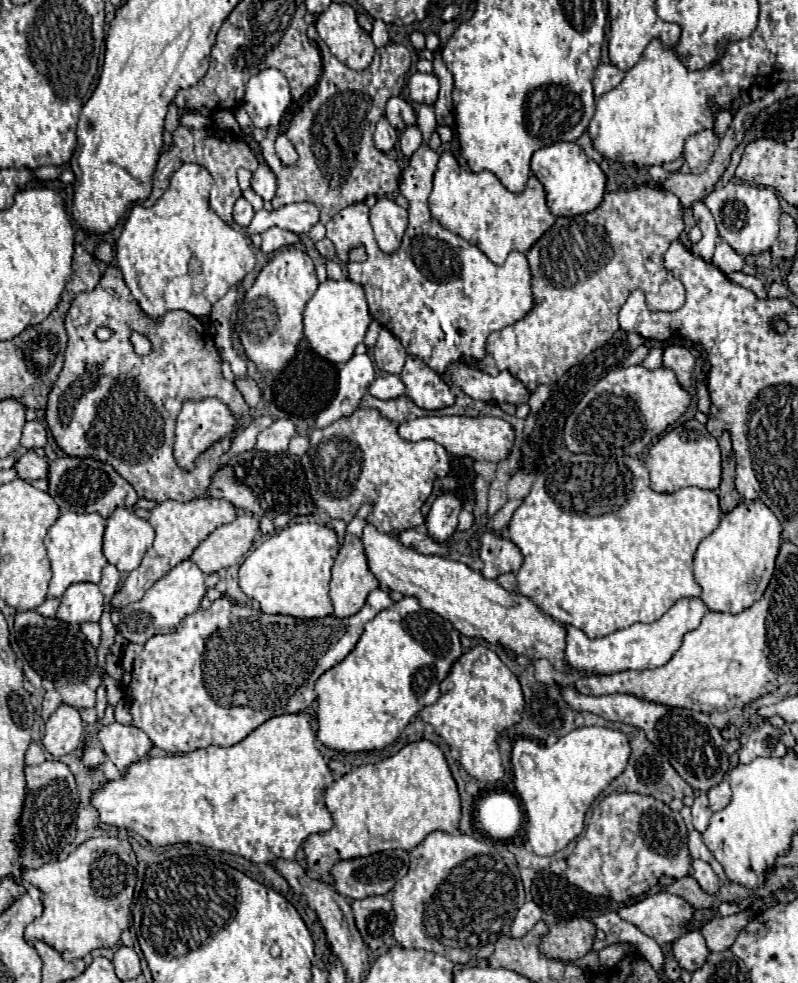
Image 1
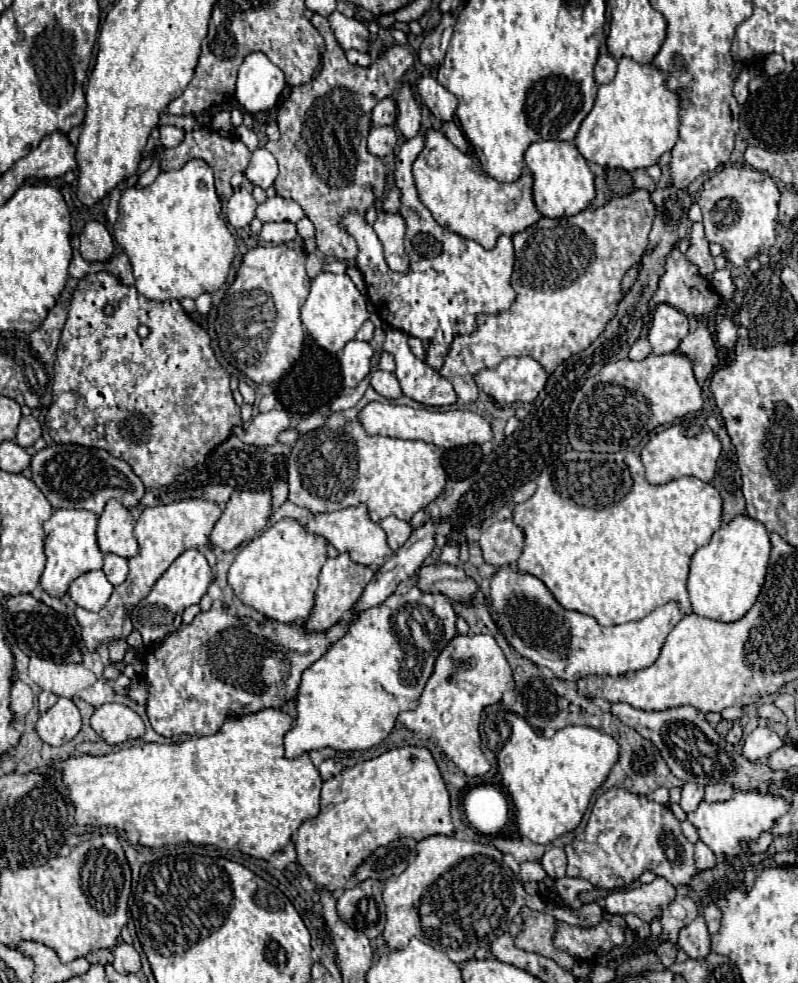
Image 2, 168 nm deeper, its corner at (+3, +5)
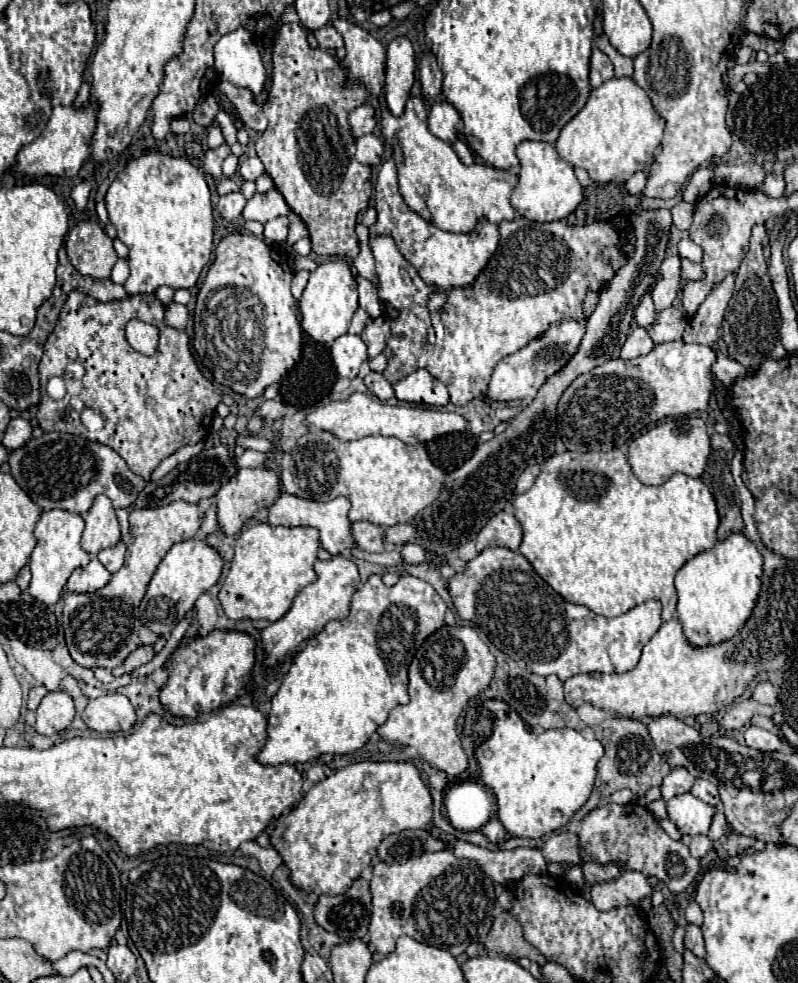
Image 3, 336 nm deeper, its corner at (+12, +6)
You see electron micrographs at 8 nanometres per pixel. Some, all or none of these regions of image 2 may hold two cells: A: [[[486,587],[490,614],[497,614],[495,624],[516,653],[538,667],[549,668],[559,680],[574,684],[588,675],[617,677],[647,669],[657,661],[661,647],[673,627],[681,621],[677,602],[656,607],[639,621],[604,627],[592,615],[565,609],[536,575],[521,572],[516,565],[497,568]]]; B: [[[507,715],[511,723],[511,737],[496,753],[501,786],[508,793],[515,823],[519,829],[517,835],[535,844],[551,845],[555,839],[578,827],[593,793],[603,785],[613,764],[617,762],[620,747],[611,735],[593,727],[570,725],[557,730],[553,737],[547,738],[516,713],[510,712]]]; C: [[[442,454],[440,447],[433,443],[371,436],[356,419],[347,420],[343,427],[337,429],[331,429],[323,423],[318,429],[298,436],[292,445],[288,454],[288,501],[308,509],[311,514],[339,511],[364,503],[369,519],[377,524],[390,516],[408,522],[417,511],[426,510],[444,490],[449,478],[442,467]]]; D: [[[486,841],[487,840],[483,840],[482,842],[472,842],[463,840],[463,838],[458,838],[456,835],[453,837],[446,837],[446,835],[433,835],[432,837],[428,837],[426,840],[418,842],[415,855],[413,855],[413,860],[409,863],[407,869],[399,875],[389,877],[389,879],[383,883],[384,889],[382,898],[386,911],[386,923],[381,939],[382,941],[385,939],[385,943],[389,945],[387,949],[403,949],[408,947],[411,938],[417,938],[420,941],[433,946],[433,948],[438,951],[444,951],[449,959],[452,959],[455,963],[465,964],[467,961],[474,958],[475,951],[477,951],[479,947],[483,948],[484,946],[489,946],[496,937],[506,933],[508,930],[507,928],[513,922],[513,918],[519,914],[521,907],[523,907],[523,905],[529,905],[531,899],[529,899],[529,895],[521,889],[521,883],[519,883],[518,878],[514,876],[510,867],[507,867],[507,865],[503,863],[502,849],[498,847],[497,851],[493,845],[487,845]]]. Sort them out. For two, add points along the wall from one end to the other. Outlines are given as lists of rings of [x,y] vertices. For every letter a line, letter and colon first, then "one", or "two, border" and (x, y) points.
A: one
B: one
C: one
D: one

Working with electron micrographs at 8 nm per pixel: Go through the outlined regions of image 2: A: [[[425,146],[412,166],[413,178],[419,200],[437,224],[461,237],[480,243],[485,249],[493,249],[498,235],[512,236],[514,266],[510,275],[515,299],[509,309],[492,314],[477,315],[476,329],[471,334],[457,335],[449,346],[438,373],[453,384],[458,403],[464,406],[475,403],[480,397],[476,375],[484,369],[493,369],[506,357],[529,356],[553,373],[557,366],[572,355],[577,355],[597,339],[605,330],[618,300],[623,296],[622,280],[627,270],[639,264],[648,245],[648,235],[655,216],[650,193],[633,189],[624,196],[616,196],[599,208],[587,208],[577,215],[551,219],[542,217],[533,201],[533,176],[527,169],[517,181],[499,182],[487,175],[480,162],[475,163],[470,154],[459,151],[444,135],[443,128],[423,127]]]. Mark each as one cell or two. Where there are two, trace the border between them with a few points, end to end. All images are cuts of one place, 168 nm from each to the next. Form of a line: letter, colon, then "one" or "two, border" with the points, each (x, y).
A: two, border (541, 217), (526, 227), (512, 236)

